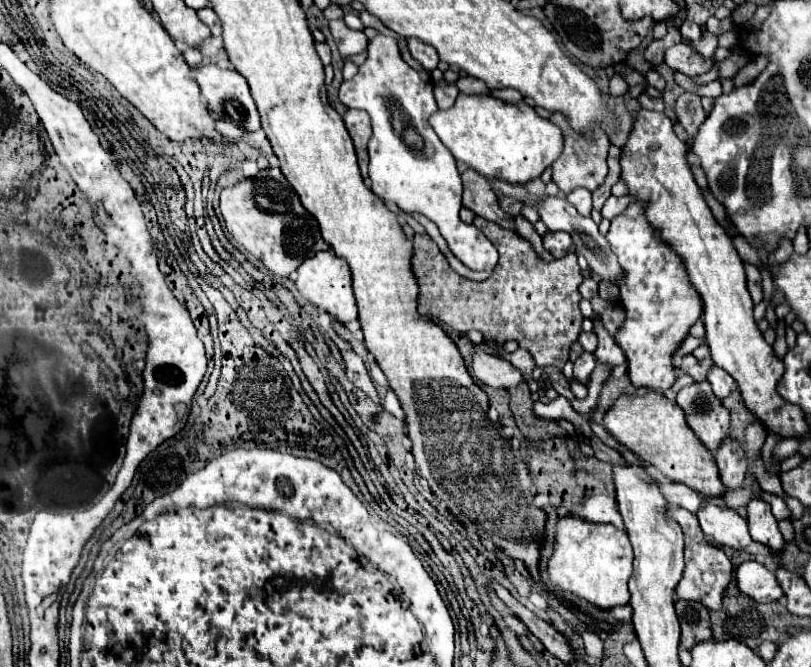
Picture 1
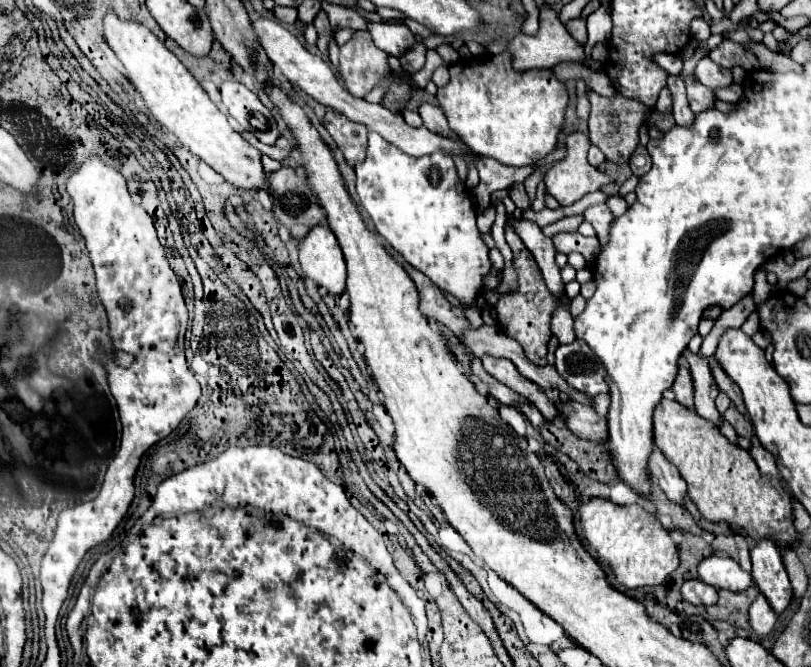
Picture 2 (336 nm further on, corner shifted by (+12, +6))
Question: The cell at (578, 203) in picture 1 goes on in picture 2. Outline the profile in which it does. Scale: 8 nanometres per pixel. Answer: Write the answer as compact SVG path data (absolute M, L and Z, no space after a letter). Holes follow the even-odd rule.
M601 203L601 205L587 207L585 213L583 213L583 217L585 217L585 221L589 221L589 223L595 227L597 237L599 237L601 247L603 247L603 245L609 241L609 225L611 225L611 221L613 221L613 215L611 215L611 211L607 209L607 205Z

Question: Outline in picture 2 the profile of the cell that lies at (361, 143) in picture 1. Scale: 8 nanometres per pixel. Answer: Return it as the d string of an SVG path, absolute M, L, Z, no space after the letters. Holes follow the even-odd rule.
M327 111L325 115L325 129L345 155L349 165L361 163L367 151L367 127L361 123L349 121L345 115L337 111Z

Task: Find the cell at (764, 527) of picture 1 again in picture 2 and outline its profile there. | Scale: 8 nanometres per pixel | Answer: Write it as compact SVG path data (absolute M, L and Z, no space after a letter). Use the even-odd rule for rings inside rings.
M761 539L751 549L751 563L753 563L753 581L767 597L775 613L783 613L793 597L793 589L781 559L777 545L771 539Z

